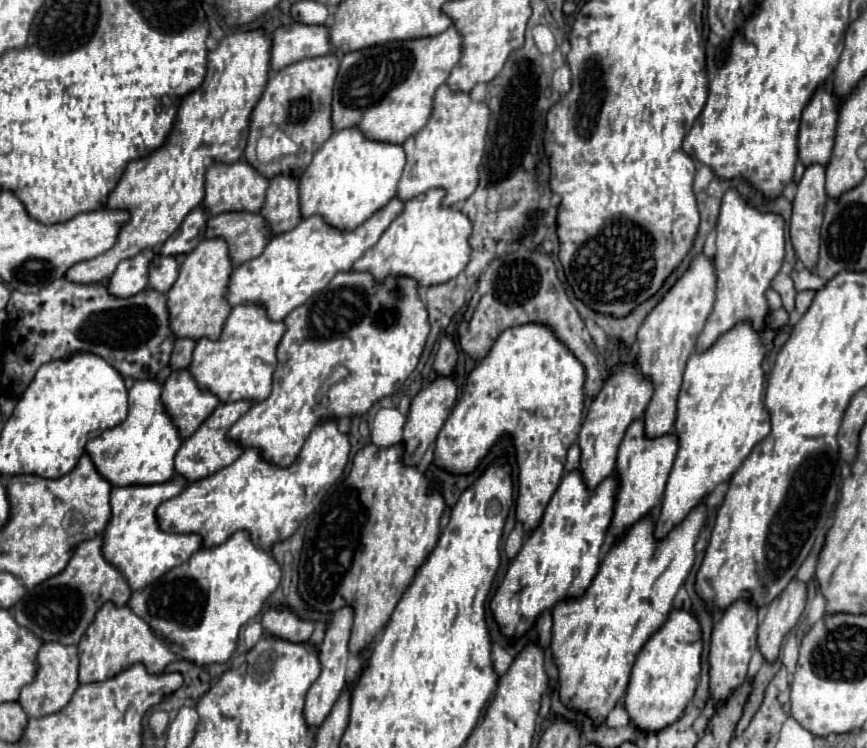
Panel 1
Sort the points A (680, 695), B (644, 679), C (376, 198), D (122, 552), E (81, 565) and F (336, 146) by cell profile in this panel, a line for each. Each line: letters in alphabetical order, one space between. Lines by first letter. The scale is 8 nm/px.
A B
C F
D
E

